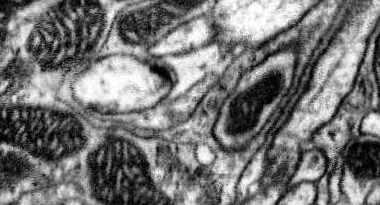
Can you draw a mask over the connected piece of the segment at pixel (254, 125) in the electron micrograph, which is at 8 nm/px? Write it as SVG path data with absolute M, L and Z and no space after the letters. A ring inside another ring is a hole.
M292 44L292 46L276 50L274 54L268 54L260 64L256 64L254 68L250 68L248 72L244 72L240 76L236 88L224 100L218 120L214 124L214 138L218 140L218 144L224 150L228 150L228 152L244 150L252 142L252 138L256 138L260 134L264 124L270 120L270 116L280 106L282 98L292 88L296 62L298 62L298 46Z

